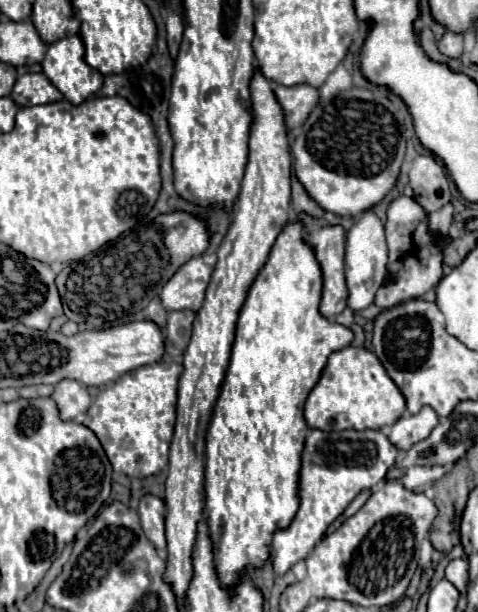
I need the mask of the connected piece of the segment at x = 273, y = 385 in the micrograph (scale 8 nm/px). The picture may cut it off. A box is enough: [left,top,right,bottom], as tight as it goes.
[205,220,353,586]

